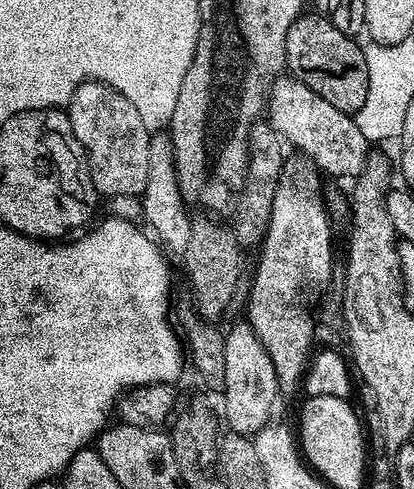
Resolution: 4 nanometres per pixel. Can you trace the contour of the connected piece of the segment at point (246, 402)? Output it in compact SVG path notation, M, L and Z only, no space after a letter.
M240 320L231 331L226 331L226 342L224 344L224 354L225 354L225 372L224 372L224 388L221 391L221 397L223 397L223 414L222 417L225 419L227 417L227 422L229 425L230 433L233 434L242 434L244 436L254 436L263 429L264 426L268 425L272 421L271 417L271 402L274 401L276 395L280 393L278 386L278 376L274 371L273 360L270 359L269 352L266 351L266 348L263 347L261 340L255 335L254 329L251 326L251 323L246 320Z

